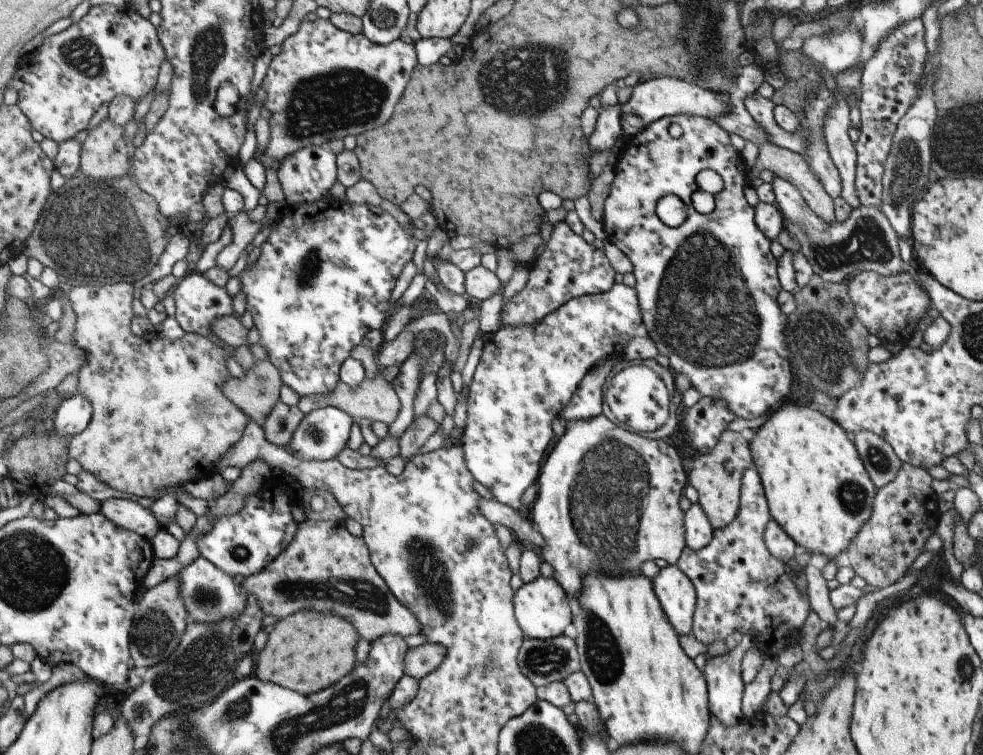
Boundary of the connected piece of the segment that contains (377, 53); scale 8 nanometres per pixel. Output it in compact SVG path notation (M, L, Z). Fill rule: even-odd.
M329 19L301 20L295 34L280 44L279 54L273 55L260 86L265 90L265 105L269 111L269 142L257 158L264 170L277 170L281 160L305 146L325 145L329 140L357 136L385 124L395 103L416 65L415 48L400 38L389 44L373 44L362 32L349 34L335 28Z

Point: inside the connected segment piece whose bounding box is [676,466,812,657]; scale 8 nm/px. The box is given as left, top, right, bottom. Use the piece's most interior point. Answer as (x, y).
(739, 587)

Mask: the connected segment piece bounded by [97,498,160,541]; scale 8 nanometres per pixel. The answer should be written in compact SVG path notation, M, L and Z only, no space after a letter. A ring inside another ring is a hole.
M108 498L99 502L97 513L103 514L111 524L148 541L160 529L149 507L143 508L139 502L127 498Z

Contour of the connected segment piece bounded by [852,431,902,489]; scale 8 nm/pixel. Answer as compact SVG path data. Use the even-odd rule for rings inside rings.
M855 431L852 442L871 484L876 489L885 486L897 476L902 462L882 438L871 431Z

